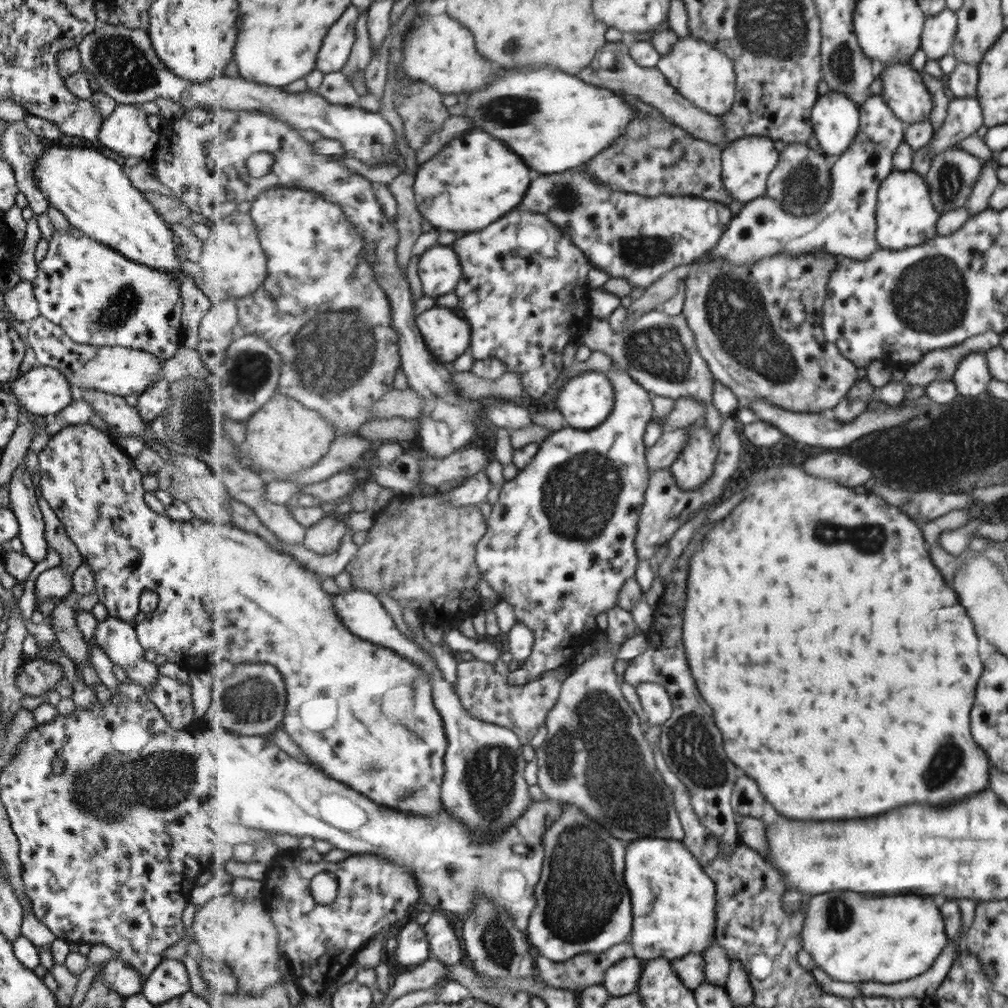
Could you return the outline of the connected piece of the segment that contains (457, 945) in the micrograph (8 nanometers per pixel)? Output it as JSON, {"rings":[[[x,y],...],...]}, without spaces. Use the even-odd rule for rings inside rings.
{"rings":[[[436,910],[424,925],[426,936],[431,944],[432,956],[445,964],[459,964],[463,958],[463,946],[453,928],[453,923],[451,915]]]}

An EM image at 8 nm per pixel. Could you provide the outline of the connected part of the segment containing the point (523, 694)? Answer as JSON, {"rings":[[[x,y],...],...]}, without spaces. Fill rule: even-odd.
{"rings":[[[473,659],[470,662],[459,661],[457,669],[456,692],[464,707],[475,717],[485,722],[497,723],[509,727],[520,735],[521,742],[529,744],[539,728],[548,720],[549,711],[559,702],[564,680],[571,674],[569,668],[553,669],[539,680],[523,686],[513,686],[508,677],[501,675],[501,670],[491,662]]]}

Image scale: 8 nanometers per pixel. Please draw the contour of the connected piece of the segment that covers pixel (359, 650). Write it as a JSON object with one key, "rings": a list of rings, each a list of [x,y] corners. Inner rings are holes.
{"rings":[[[83,423],[78,425],[67,425],[63,426],[59,431],[49,437],[49,440],[46,442],[46,445],[36,453],[38,459],[38,486],[40,488],[40,494],[42,498],[46,501],[49,508],[52,509],[56,517],[58,518],[57,523],[60,525],[61,529],[64,529],[65,534],[68,536],[69,540],[73,542],[77,552],[81,556],[83,564],[86,564],[91,571],[91,574],[94,578],[94,589],[97,593],[98,602],[101,603],[105,609],[107,609],[108,616],[113,618],[118,618],[119,620],[129,623],[129,621],[136,615],[138,612],[138,598],[142,590],[149,589],[155,591],[158,594],[158,605],[155,607],[155,610],[152,611],[152,619],[149,621],[149,625],[138,626],[135,628],[136,639],[138,640],[139,646],[142,649],[153,650],[159,658],[162,658],[166,662],[174,662],[175,664],[180,665],[184,668],[189,674],[195,678],[204,677],[215,669],[225,669],[231,668],[241,663],[269,663],[273,666],[276,666],[281,674],[284,675],[284,680],[286,681],[286,686],[288,689],[288,708],[285,713],[284,724],[281,728],[287,732],[290,738],[300,747],[300,750],[312,761],[318,764],[326,775],[329,775],[331,778],[337,778],[339,782],[345,782],[349,786],[353,787],[355,790],[361,792],[361,794],[367,795],[370,799],[373,799],[373,802],[379,804],[379,806],[385,806],[391,808],[391,810],[397,810],[397,812],[403,812],[407,816],[413,816],[413,818],[437,818],[445,812],[444,810],[444,800],[442,798],[442,788],[444,784],[444,776],[446,773],[445,766],[445,755],[448,752],[448,734],[445,730],[444,718],[440,713],[440,710],[437,708],[436,702],[434,701],[433,696],[433,683],[430,677],[430,674],[426,674],[426,670],[423,670],[416,662],[413,662],[410,658],[407,658],[405,655],[399,654],[397,651],[391,650],[389,647],[383,646],[382,644],[377,644],[365,639],[362,639],[360,636],[357,636],[352,630],[349,630],[349,627],[344,624],[344,621],[341,620],[341,616],[337,615],[337,608],[335,607],[335,598],[333,594],[326,591],[323,587],[323,577],[313,571],[307,571],[304,569],[301,562],[291,555],[285,555],[285,553],[279,553],[276,549],[271,548],[267,540],[263,540],[261,536],[257,534],[246,532],[243,530],[234,515],[231,511],[222,510],[218,515],[214,515],[211,519],[202,520],[201,518],[191,518],[187,522],[171,521],[167,515],[154,513],[148,506],[145,504],[143,498],[143,488],[141,487],[141,477],[142,475],[134,468],[131,458],[125,454],[125,452],[117,445],[116,441],[105,434],[102,431],[99,431],[97,428],[93,427],[89,423]]]}

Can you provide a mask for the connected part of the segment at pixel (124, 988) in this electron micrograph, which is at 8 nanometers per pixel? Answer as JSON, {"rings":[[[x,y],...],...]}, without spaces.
{"rings":[[[110,959],[101,967],[99,974],[93,977],[93,982],[101,981],[108,989],[113,989],[121,996],[131,996],[142,990],[140,974],[119,959]]]}

